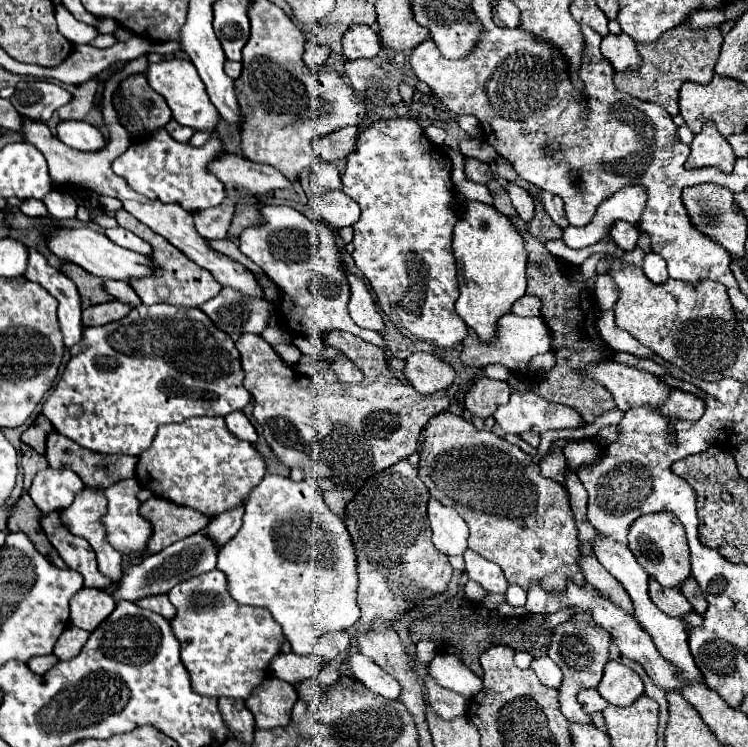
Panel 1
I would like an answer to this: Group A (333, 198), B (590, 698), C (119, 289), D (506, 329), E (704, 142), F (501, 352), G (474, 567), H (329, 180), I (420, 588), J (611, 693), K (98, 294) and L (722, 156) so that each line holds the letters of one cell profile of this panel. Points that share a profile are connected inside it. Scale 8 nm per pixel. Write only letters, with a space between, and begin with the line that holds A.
A
B
C
D F
E L
G
H
I
J
K

